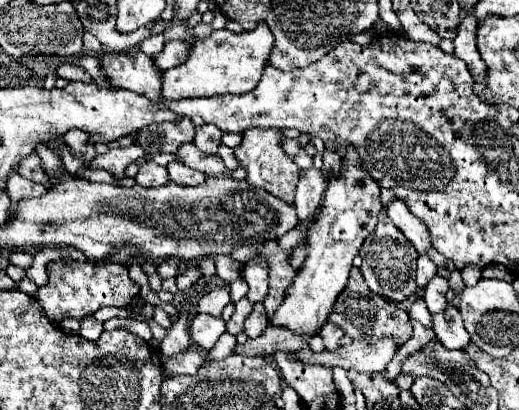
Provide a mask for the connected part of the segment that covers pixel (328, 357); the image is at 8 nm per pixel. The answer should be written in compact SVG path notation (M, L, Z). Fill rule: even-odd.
M381 339L377 343L367 341L353 341L347 347L337 347L333 351L311 351L309 345L295 353L297 361L311 363L311 365L325 365L325 367L343 367L343 369L357 369L359 373L375 373L383 371L387 363L397 353L397 345L393 339Z

